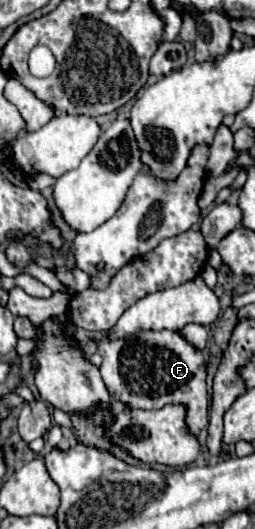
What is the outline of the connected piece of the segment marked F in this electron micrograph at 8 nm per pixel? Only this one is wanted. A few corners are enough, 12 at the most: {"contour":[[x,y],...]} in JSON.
{"contour":[[179,332],[101,338],[101,378],[129,408],[187,408],[207,428],[203,354]]}

